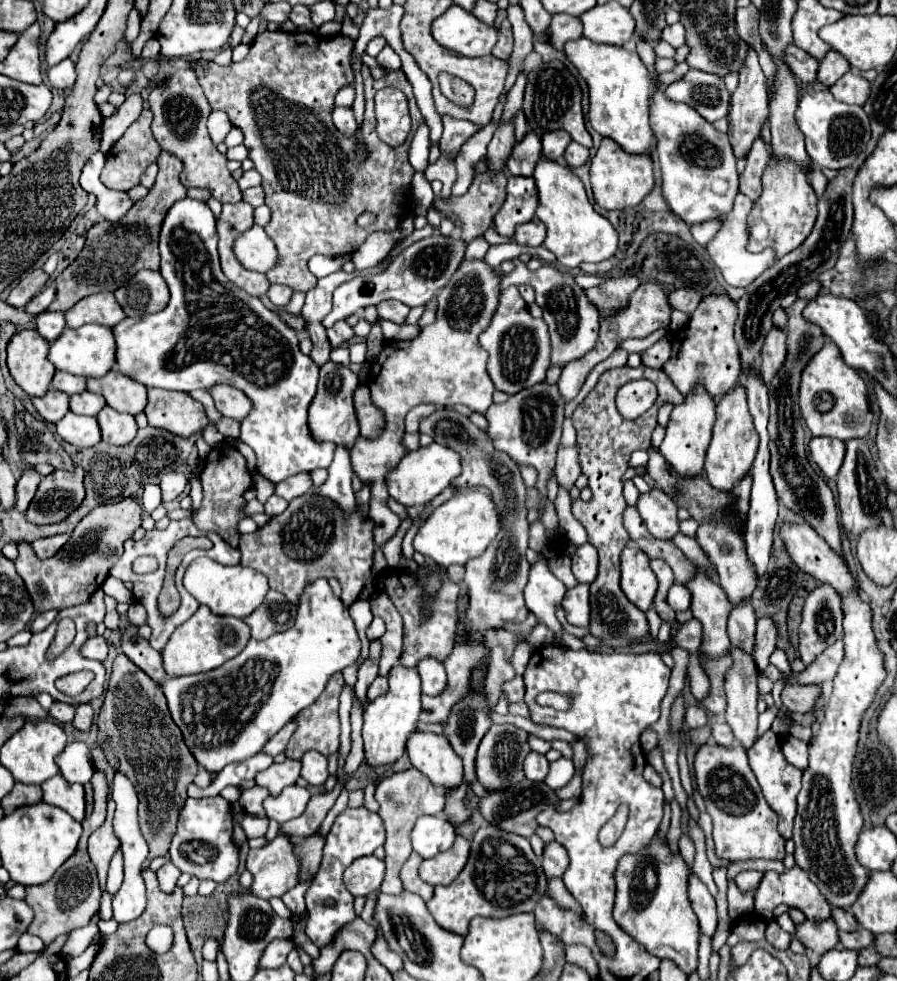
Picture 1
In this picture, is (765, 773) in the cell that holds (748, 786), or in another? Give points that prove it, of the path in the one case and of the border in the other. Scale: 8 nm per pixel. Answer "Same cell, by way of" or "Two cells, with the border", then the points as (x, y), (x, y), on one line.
Two cells, with the border (747, 750), (750, 767), (758, 780), (759, 786), (762, 788), (762, 793), (768, 805), (778, 814), (777, 828), (786, 840)

